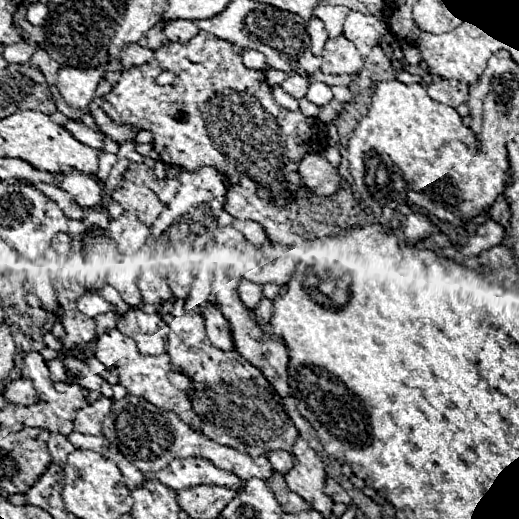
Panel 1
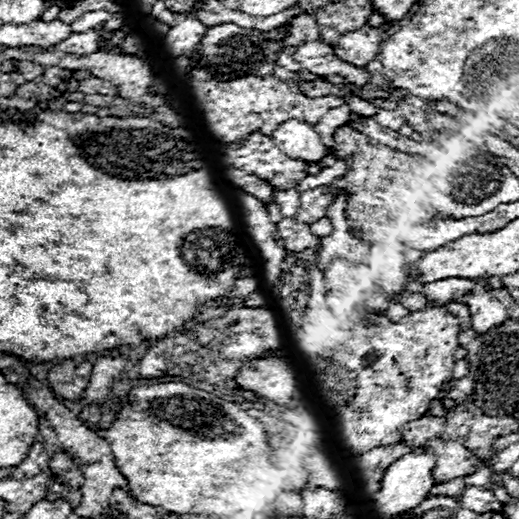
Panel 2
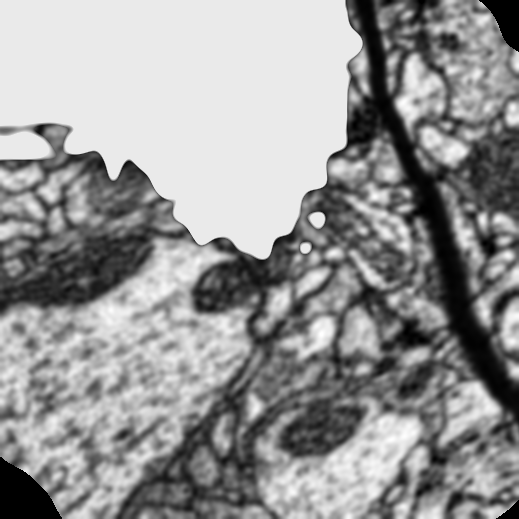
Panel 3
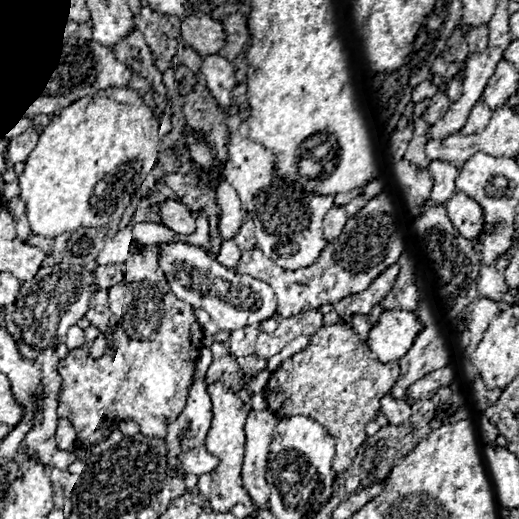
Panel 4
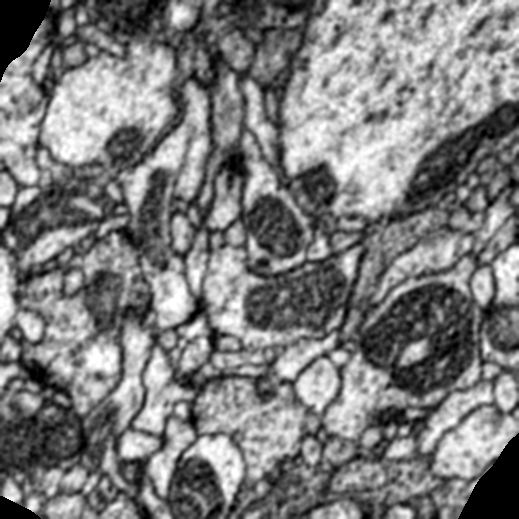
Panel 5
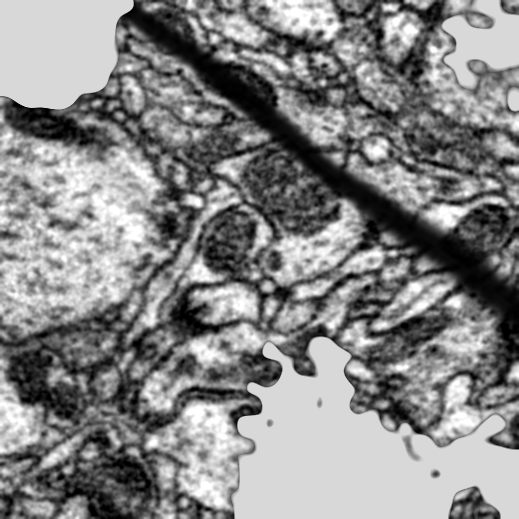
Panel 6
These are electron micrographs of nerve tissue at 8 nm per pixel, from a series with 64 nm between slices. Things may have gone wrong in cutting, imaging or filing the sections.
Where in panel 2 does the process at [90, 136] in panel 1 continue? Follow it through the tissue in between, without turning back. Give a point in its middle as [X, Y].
[444, 292]

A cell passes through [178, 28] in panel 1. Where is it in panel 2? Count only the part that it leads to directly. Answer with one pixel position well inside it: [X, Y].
[422, 430]

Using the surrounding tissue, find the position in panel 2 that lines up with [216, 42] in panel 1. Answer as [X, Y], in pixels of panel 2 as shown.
[369, 447]

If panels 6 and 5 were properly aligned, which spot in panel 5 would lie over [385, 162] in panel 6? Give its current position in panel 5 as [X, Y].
[293, 445]

